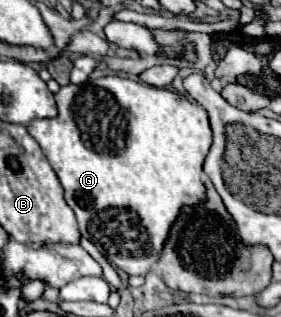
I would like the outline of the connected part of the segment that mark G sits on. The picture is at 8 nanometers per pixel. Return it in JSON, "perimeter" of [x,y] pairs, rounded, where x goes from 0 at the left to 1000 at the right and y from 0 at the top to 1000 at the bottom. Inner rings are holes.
{"perimeter":[[[356,243],[356,249],[313,249],[292,268],[256,268],[256,262],[228,268],[199,293],[199,331],[206,331],[206,369],[121,375],[100,394],[100,420],[135,445],[157,489],[171,495],[178,521],[192,527],[192,539],[228,590],[235,640],[263,659],[263,672],[278,685],[285,735],[299,735],[299,748],[320,754],[335,773],[363,773],[363,779],[349,779],[349,792],[377,817],[391,817],[391,830],[413,836],[420,849],[448,855],[456,868],[520,868],[562,830],[569,798],[605,748],[612,703],[626,697],[648,647],[705,647],[705,640],[719,647],[733,628],[733,590],[719,577],[719,514],[726,514],[740,470],[754,457],[754,413],[747,413],[733,344],[719,344],[698,325],[676,325],[662,306],[648,306],[605,281],[569,281],[569,274],[541,274],[520,262],[484,262],[484,256],[463,256],[441,243]]]}

